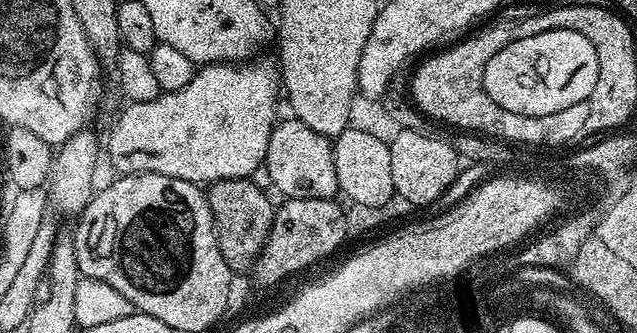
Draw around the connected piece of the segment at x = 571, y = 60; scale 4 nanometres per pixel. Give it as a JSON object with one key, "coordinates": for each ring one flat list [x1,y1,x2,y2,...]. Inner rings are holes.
{"coordinates":[[556,29,550,30,546,34,534,34,534,38,518,38,518,42,510,42,510,46,502,46,502,50,494,54,494,56,490,58,490,62,486,63,484,90,498,106,502,106,505,110,512,110,514,114,542,115,557,113,558,110,564,110,566,106,587,101,589,97,591,97,597,82,598,54,594,54,594,46,590,46,590,39,583,37,582,34,578,34,574,30]]}

